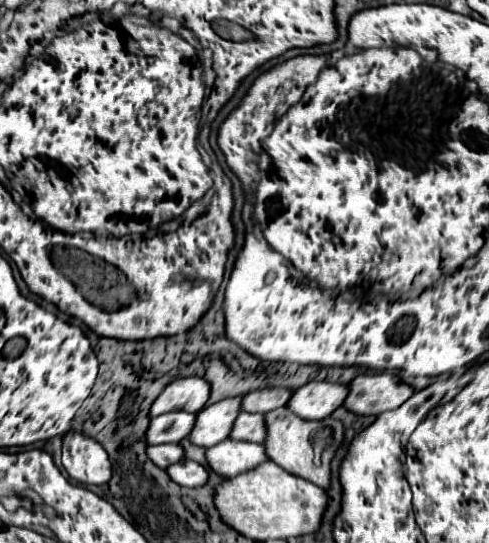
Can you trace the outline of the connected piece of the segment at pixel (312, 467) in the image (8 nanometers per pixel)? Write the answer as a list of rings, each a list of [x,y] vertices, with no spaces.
[[[276,408],[274,412],[264,414],[264,424],[266,424],[266,440],[262,446],[266,450],[268,460],[278,464],[286,472],[310,480],[312,484],[326,490],[330,484],[330,460],[344,440],[342,422],[334,418],[302,420],[288,408]]]

